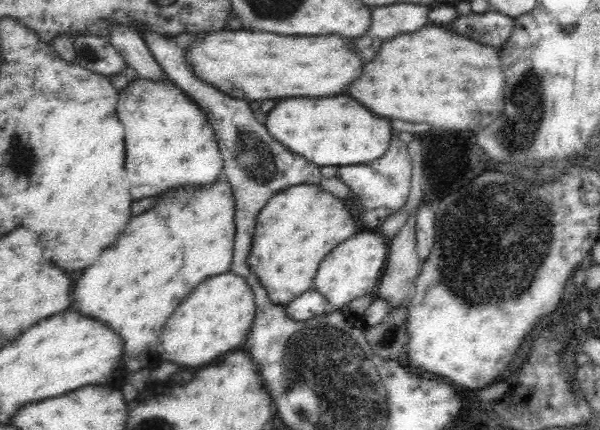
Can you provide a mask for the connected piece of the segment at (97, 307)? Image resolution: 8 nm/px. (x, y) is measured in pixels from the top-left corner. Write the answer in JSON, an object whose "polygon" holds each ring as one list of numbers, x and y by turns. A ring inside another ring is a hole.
{"polygon":[[225,177,215,179,209,185,173,187,159,195,153,209,133,217,123,227,119,241,107,247,103,255,87,267,73,287,73,307,87,317,109,323,109,327,125,339,124,365,129,371,139,371,155,359,147,359,157,349,157,339,167,317,177,305,211,275,230,270,235,237,235,198,232,187]]}

